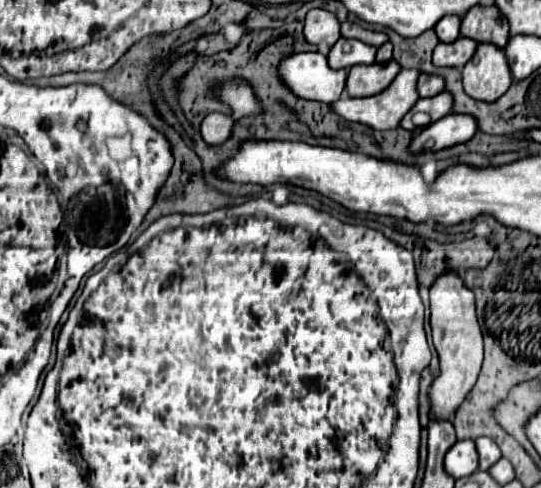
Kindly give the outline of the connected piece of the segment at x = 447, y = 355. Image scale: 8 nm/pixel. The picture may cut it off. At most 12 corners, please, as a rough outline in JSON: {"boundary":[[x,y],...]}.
{"boundary":[[457,271],[431,285],[441,373],[431,417],[449,419],[475,385],[483,337]]}

